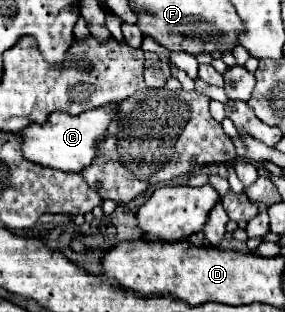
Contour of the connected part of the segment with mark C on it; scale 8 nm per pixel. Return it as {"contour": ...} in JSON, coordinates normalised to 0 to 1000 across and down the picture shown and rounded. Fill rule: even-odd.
{"contour":[[[407,337],[316,349],[281,369],[246,369],[239,356],[196,356],[168,375],[168,388],[154,401],[98,401],[98,413],[84,413],[70,426],[84,510],[133,522],[133,529],[168,529],[182,542],[281,554],[288,542],[302,542],[323,522],[337,465],[365,446],[365,426],[372,426],[400,362],[407,362]]]}

